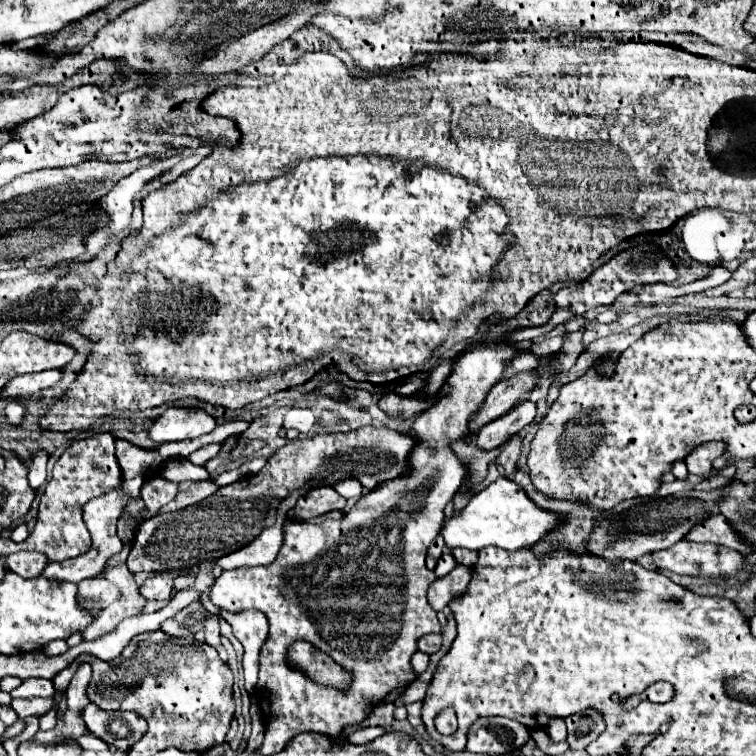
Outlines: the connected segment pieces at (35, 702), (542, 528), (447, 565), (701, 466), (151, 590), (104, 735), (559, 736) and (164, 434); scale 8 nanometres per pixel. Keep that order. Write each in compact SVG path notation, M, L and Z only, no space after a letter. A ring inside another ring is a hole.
M14 698L11 702L19 718L25 719L32 714L46 714L54 702L52 698Z
M500 476L488 488L474 494L466 508L454 512L448 522L442 524L440 536L444 538L450 550L468 548L482 550L486 546L498 546L504 550L520 550L530 548L536 540L540 540L548 530L552 530L558 522L558 514L546 512L532 504L526 492L512 480Z
M446 550L442 556L440 556L440 560L438 560L438 564L436 564L436 570L434 570L434 574L440 578L440 576L444 576L444 574L448 574L452 568L456 566L456 560L454 560L454 556Z
M704 442L698 448L694 448L694 452L688 456L686 466L690 470L690 474L698 474L698 476L726 476L726 478L734 478L736 474L736 466L724 466L724 468L714 468L712 460L716 460L722 452L726 450L724 442Z
M184 570L180 572L164 572L162 576L156 576L156 578L150 578L142 584L140 588L140 594L146 598L146 600L168 600L170 592L172 592L172 580L180 574L186 574Z
M92 702L84 708L82 718L86 722L86 728L96 738L120 750L130 750L132 744L136 744L146 732L146 720L136 712L108 712Z
M551 718L546 728L546 734L554 740L554 742L562 742L566 740L567 729L563 718Z
M170 406L162 416L154 420L154 426L148 430L150 438L158 444L196 438L200 434L212 432L216 420L202 408L184 408Z

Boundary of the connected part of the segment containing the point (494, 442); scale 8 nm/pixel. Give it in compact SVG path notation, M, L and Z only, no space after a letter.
M526 400L520 402L518 406L514 406L510 412L506 412L504 416L492 420L492 424L486 424L478 436L476 436L476 446L484 448L484 450L494 450L500 444L504 444L510 436L514 436L516 432L520 432L526 424L530 424L536 416L536 404Z

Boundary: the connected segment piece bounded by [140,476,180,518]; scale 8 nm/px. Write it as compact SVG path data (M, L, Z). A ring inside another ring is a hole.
M152 476L152 480L146 480L144 488L140 492L144 502L146 502L146 508L148 508L144 518L154 516L164 504L168 504L178 494L178 488L180 488L180 484L170 482L162 476Z

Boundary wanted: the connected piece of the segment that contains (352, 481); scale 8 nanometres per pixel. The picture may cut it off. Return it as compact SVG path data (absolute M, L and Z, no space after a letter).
M348 478L348 480L342 480L334 486L344 498L354 498L354 496L360 496L364 492L362 484L356 480L356 478Z

